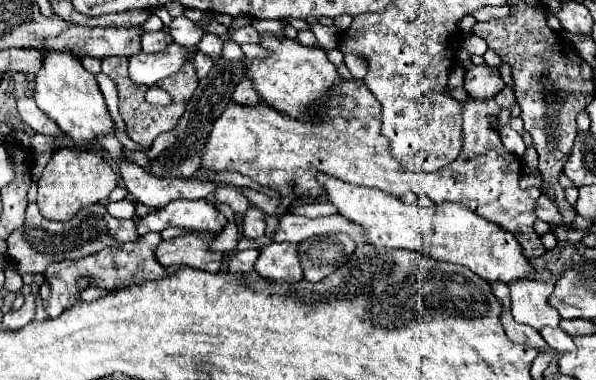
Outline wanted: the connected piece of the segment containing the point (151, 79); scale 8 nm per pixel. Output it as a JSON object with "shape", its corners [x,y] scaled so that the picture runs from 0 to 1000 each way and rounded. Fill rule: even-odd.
{"shape":[[[287,116],[284,132],[267,142],[233,137],[216,147],[216,200],[230,221],[260,226],[267,211],[294,195],[314,163],[314,126],[300,116]]]}

